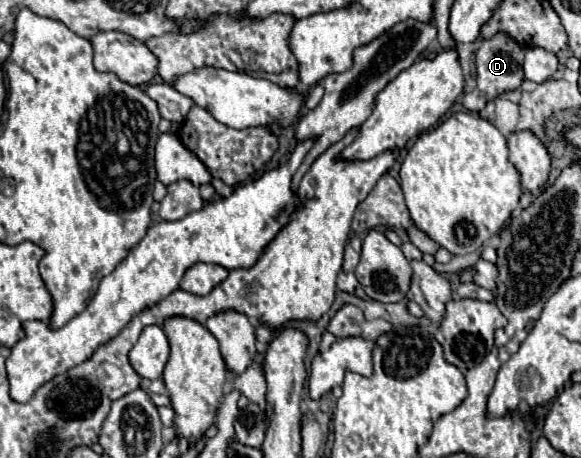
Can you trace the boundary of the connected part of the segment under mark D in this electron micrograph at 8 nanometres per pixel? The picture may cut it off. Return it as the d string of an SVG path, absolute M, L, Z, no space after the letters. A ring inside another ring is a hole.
M497 33L493 39L485 39L477 51L477 89L471 93L465 93L461 99L461 105L477 113L485 107L487 101L495 99L499 93L517 89L523 81L523 67L521 67L523 55L525 55L525 47L513 41L505 33Z

